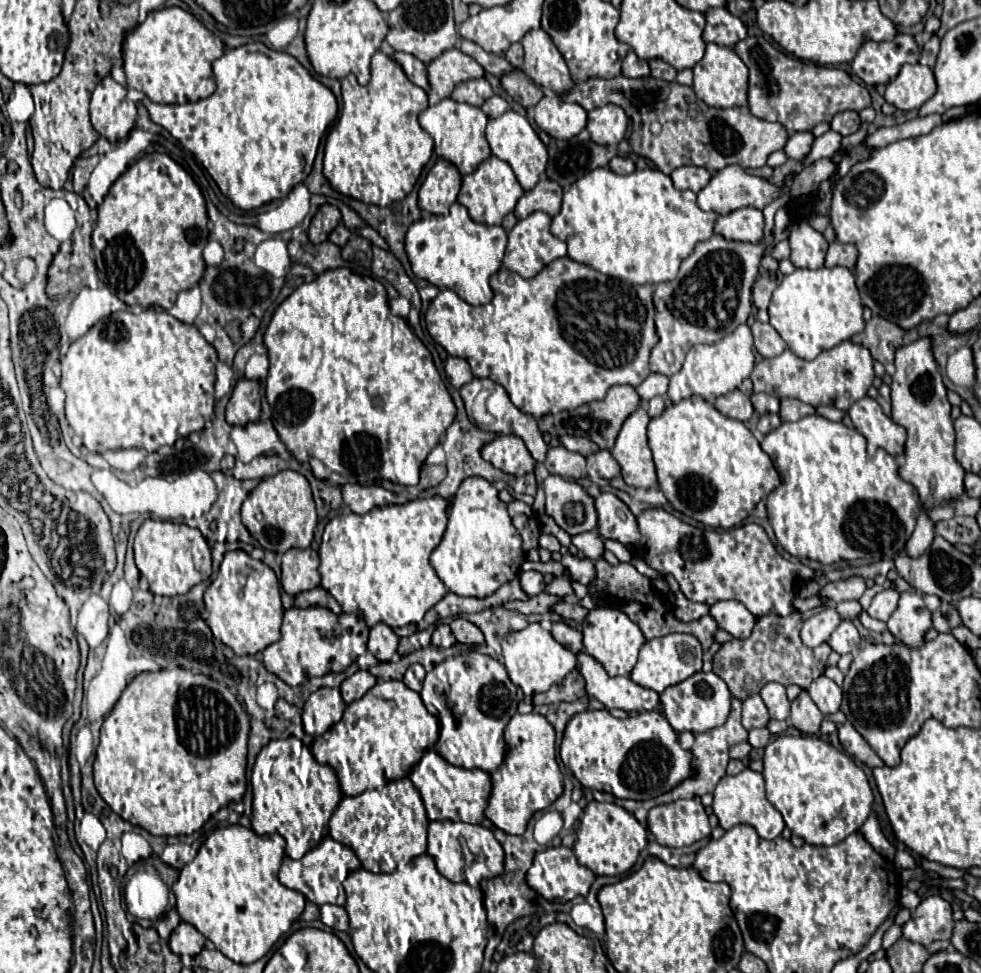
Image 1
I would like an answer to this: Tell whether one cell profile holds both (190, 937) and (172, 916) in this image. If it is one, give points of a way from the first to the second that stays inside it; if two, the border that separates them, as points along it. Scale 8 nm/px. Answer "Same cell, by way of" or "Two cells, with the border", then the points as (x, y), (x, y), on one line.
Two cells, with the border (167, 941), (169, 941), (172, 932), (176, 929), (176, 926), (178, 926), (178, 924), (180, 924), (181, 921)

